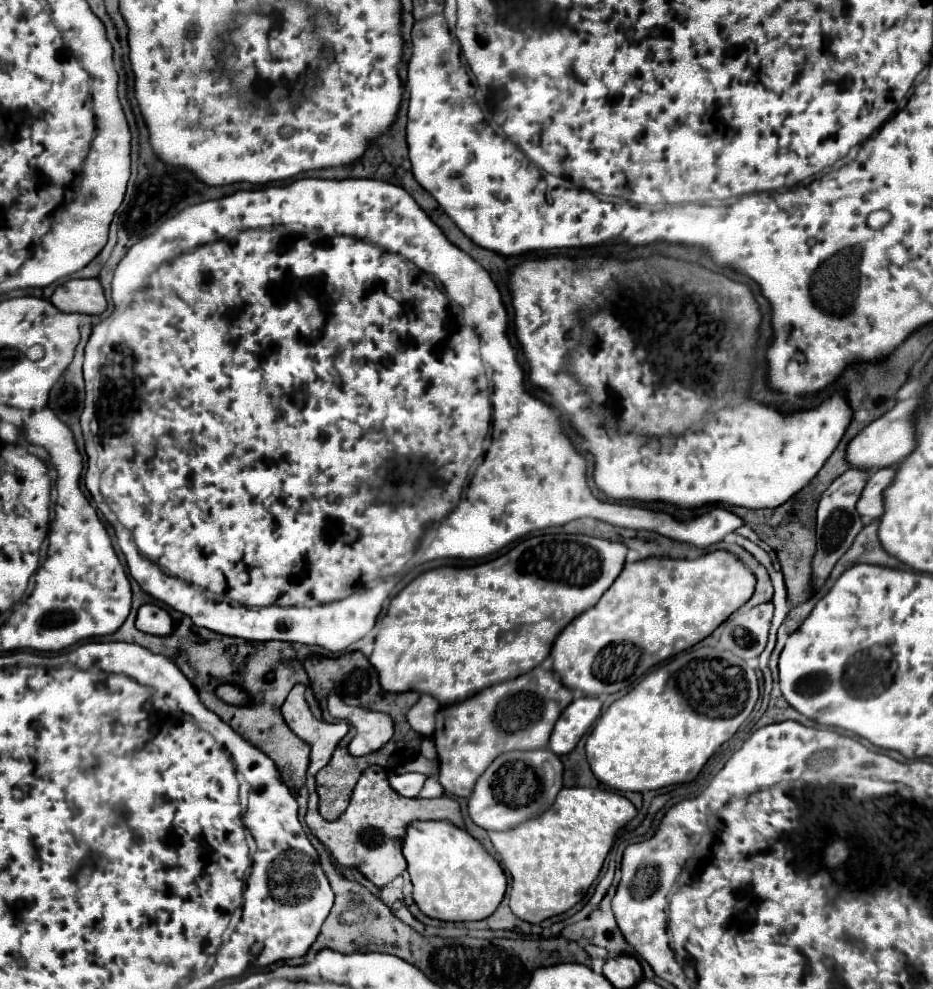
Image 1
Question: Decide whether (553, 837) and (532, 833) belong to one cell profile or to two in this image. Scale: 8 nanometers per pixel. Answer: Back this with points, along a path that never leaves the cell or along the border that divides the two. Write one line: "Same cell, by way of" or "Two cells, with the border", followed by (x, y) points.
Same cell, by way of (538, 829)

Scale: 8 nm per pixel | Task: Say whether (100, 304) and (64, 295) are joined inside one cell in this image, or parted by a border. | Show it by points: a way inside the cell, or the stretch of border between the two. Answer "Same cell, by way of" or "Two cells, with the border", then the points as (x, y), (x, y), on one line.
Same cell, by way of (71, 303)

